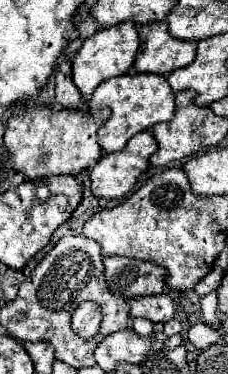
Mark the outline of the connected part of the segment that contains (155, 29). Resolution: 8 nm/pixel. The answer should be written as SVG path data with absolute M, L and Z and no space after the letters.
M151 22L139 28L141 50L135 60L137 72L153 72L167 76L177 68L185 68L195 60L197 42L177 40L169 34L167 22Z

